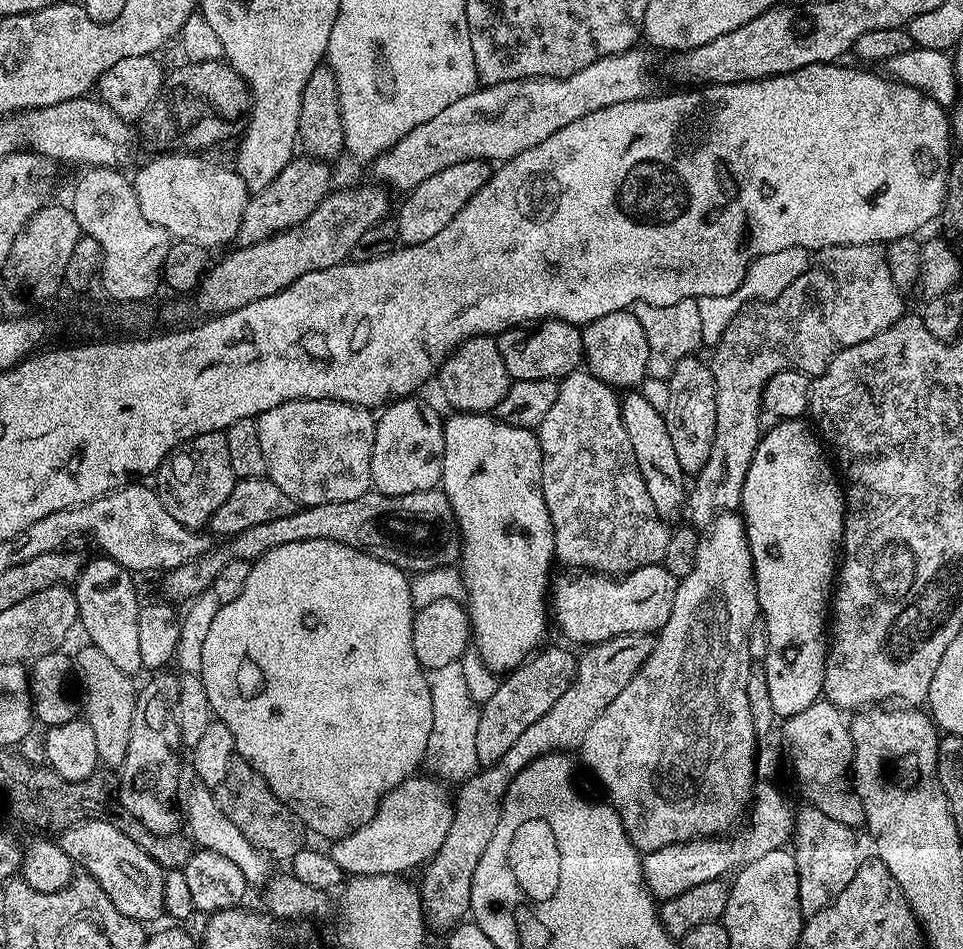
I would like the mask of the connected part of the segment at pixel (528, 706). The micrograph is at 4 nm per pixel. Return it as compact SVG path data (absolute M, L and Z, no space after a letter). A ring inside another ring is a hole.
M544 646L535 654L528 657L527 661L518 665L515 670L507 673L504 680L488 696L488 701L483 701L478 718L478 734L474 734L475 747L478 750L477 765L487 766L498 762L514 742L524 733L529 726L534 726L558 698L566 686L570 684L576 673L577 657L571 656L564 648L548 648Z

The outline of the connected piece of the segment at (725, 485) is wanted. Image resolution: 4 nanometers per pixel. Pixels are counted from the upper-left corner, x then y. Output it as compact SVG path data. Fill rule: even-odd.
M843 244L842 246L830 246L829 248L819 249L815 253L812 265L806 270L806 274L802 274L802 278L794 278L794 282L790 282L790 286L786 286L786 290L782 290L782 294L778 294L778 298L767 302L756 302L744 309L729 322L726 330L722 334L722 338L714 345L713 356L710 356L712 373L714 374L714 386L716 387L716 433L714 434L714 442L710 450L710 458L706 458L706 466L702 466L702 470L695 473L693 482L686 492L686 516L688 512L687 523L697 530L706 530L716 520L716 517L731 513L740 507L740 491L746 480L746 470L750 468L750 458L756 449L756 443L761 438L762 427L760 428L760 416L762 417L762 409L760 407L760 392L766 386L766 382L770 382L770 378L774 378L774 374L778 374L782 370L794 370L795 372L805 372L808 377L815 378L828 369L828 364L842 350L846 350L850 346L858 346L858 342L866 342L866 338L874 338L874 334L878 334L882 330L886 330L894 322L898 322L900 317L905 315L904 300L901 289L896 287L894 278L890 278L890 266L888 265L888 257L885 249L878 244Z

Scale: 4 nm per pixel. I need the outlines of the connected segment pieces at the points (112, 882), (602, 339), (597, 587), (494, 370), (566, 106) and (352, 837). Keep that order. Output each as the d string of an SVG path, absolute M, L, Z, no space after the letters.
M85 820L61 833L58 843L75 864L99 882L120 914L150 924L165 915L165 869L115 824L109 820Z
M630 310L606 314L594 322L583 325L584 359L587 371L617 390L632 390L644 383L648 376L650 346L646 346L646 334L642 322Z
M663 563L651 564L650 566L642 566L633 572L627 572L624 576L617 576L615 578L587 570L581 571L579 574L568 574L572 576L557 575L550 584L550 616L556 624L560 627L560 632L568 640L573 640L579 646L587 646L590 644L597 644L598 642L606 642L612 636L625 636L626 634L656 634L661 628L666 626L666 622L670 618L670 610L674 610L674 594L676 593L676 586L678 580L664 568Z
M471 336L464 343L456 347L455 352L444 361L439 370L438 381L444 391L444 400L456 412L478 412L481 414L491 413L506 398L506 390L510 383L510 377L506 370L506 362L502 362L502 354L498 350L495 339L492 336Z
M637 46L629 52L603 56L598 58L598 62L590 62L586 70L578 70L578 74L570 74L566 78L535 76L529 80L515 80L477 87L476 91L466 94L466 98L458 98L458 102L446 106L442 114L434 114L430 122L422 122L422 126L416 126L393 148L371 161L370 168L381 180L377 180L381 185L389 189L397 188L400 194L407 194L422 182L426 182L430 174L438 174L438 170L446 170L446 166L458 166L458 162L513 160L515 156L522 154L522 150L530 150L530 146L538 146L538 142L546 142L550 134L562 130L562 126L570 126L570 122L578 122L578 118L586 118L586 114L594 110L602 110L618 102L645 99L653 88L651 82L648 81L648 56L642 48Z
M413 774L390 790L366 826L331 845L330 855L349 877L408 874L411 868L427 865L438 854L446 834L450 834L454 800L441 781L420 775Z

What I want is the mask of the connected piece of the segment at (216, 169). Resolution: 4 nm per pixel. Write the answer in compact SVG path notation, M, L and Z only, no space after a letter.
M176 150L173 156L156 156L149 164L144 164L137 170L136 176L131 177L132 185L138 198L138 206L142 206L142 214L154 226L162 226L173 240L198 242L198 246L215 250L223 244L235 241L240 234L242 214L246 214L246 206L250 193L246 182L231 167L223 168L212 160L203 160L200 154L185 154Z

